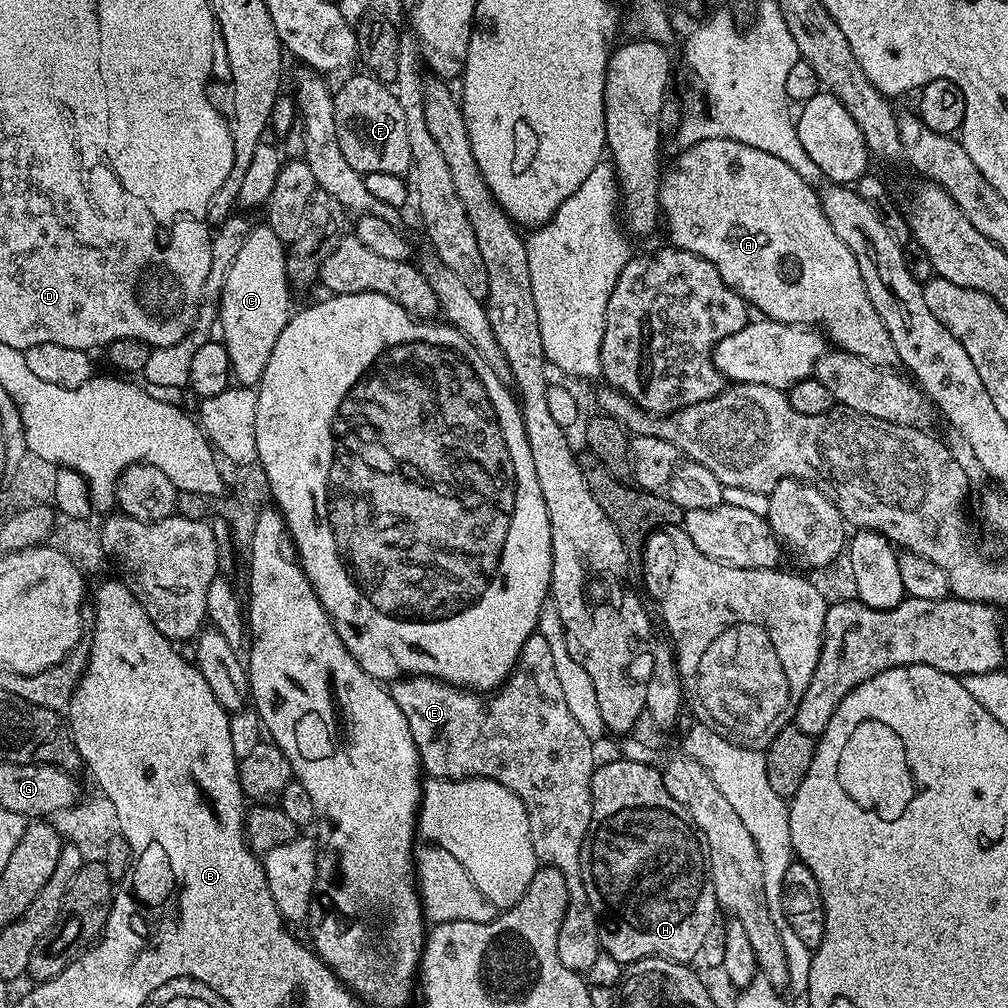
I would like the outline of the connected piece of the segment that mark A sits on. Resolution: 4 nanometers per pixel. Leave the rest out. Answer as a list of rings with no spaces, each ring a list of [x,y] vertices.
[[[710,138],[700,140],[694,146],[683,149],[679,153],[681,156],[672,165],[663,169],[660,177],[660,215],[662,217],[662,228],[668,231],[671,247],[681,248],[690,254],[698,254],[698,258],[706,258],[722,274],[722,282],[730,286],[741,298],[753,309],[756,308],[761,317],[786,322],[787,324],[807,324],[815,326],[823,332],[829,341],[832,340],[837,349],[841,352],[849,352],[858,358],[862,358],[871,364],[877,364],[883,368],[893,367],[897,363],[894,341],[890,339],[890,330],[882,322],[878,310],[874,310],[874,302],[870,302],[870,294],[866,290],[866,282],[862,282],[862,270],[858,270],[858,258],[834,234],[830,222],[826,222],[826,214],[820,205],[821,193],[813,185],[802,180],[802,176],[797,171],[792,170],[781,158],[774,158],[771,154],[766,154],[766,150],[755,149],[754,146],[746,146],[737,140],[727,140],[726,138]]]

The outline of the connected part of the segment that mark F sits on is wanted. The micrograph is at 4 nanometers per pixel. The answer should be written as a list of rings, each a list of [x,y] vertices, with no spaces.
[[[371,74],[352,76],[339,89],[335,89],[334,122],[338,130],[338,146],[346,154],[346,162],[362,174],[385,172],[398,177],[405,175],[412,167],[410,138],[406,138],[406,118],[398,98],[385,81]]]

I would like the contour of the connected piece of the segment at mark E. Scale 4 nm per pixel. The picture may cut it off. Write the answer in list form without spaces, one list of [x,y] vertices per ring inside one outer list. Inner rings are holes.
[[[539,631],[526,638],[512,673],[491,694],[477,694],[435,680],[432,676],[405,676],[393,680],[390,691],[394,702],[398,702],[398,710],[402,710],[402,715],[406,718],[406,726],[410,726],[410,738],[414,738],[421,769],[429,777],[442,780],[493,780],[509,788],[524,804],[537,861],[541,865],[558,869],[565,878],[565,888],[568,891],[568,909],[558,930],[558,958],[562,958],[562,966],[587,974],[590,966],[594,966],[594,958],[602,954],[602,924],[596,911],[588,904],[580,861],[584,839],[592,821],[594,741],[586,736],[566,706],[557,671],[554,670],[553,652],[546,638]]]

